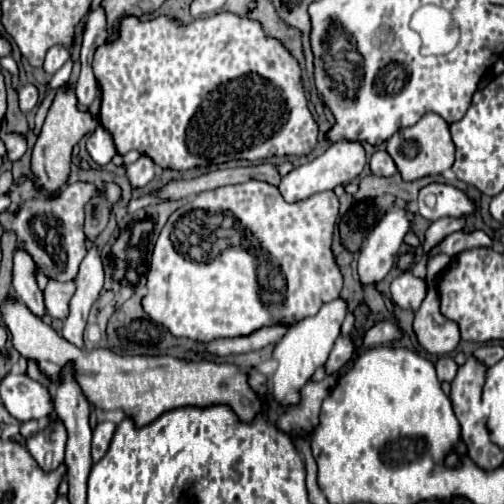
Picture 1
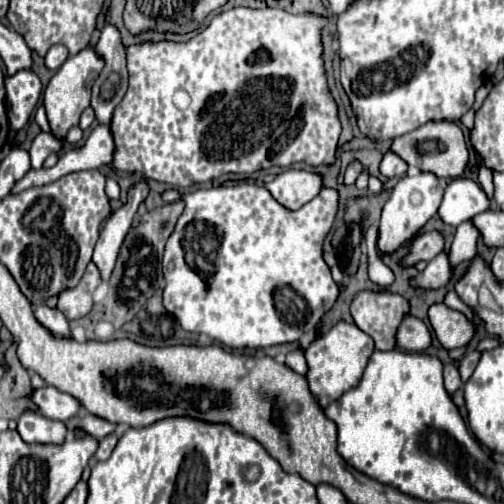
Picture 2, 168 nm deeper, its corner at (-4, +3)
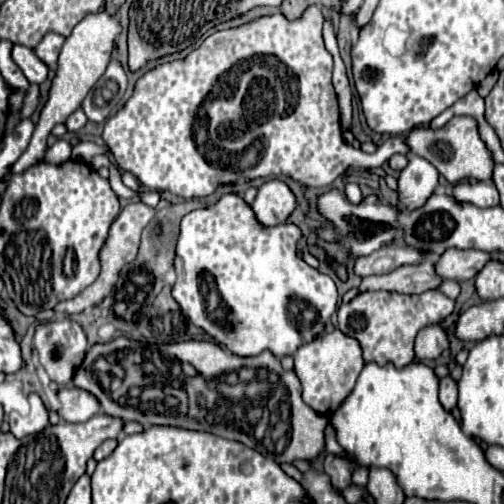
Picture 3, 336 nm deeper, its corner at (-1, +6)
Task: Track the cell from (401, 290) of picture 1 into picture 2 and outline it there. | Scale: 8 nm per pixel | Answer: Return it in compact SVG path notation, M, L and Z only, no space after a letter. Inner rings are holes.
M445 252L437 254L429 264L427 268L417 276L413 278L413 286L415 288L427 288L427 290L433 290L433 288L441 288L441 286L447 286L451 280L453 280L453 266L449 262L449 256Z

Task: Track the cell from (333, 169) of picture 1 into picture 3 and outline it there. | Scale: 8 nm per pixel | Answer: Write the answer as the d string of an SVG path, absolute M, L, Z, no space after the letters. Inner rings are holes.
M270 179L260 185L252 209L262 225L278 225L296 209L296 195L284 181Z

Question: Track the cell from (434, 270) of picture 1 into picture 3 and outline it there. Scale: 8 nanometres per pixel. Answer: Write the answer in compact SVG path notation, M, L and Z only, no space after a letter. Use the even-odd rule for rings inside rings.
M460 181L452 187L452 197L456 203L470 203L476 207L494 207L500 203L492 181Z

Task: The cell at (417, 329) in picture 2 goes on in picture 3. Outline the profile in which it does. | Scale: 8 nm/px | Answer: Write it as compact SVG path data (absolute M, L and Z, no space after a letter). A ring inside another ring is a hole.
M426 325L424 329L418 331L414 339L414 353L416 359L426 361L426 359L436 359L440 353L448 349L448 335L442 327L438 325Z

